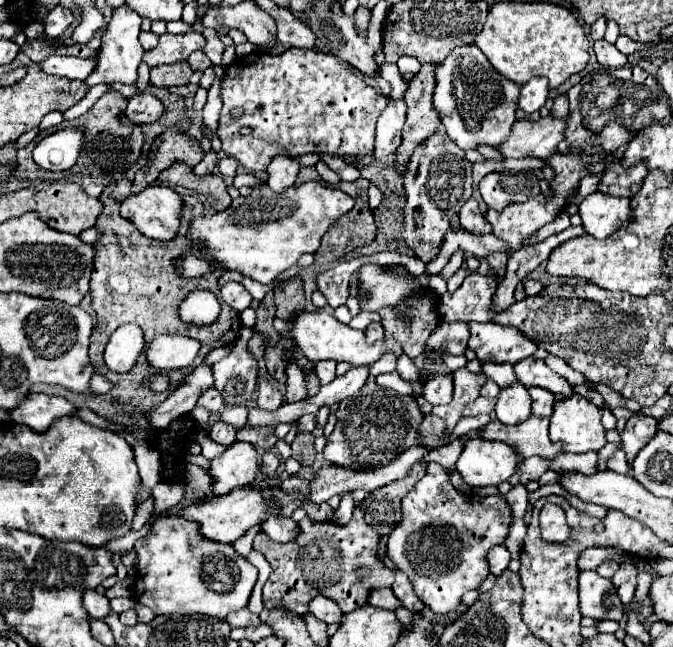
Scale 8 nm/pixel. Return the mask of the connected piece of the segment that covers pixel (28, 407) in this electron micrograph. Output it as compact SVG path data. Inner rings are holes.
M28 394L20 406L10 412L10 420L30 426L34 432L46 432L54 420L76 416L78 408L66 398L48 394Z

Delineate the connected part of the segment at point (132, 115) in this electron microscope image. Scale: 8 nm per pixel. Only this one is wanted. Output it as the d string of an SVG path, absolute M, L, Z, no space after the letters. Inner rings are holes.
M142 92L142 94L136 94L128 100L128 108L126 108L126 116L134 122L134 124L150 124L150 122L156 122L160 116L164 114L164 106L162 102L148 94L148 92Z

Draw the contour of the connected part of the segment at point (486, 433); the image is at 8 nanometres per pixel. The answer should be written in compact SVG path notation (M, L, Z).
M530 416L526 422L518 426L506 426L498 420L492 420L488 426L480 428L482 440L494 440L508 444L516 454L520 456L544 456L554 458L560 454L558 446L554 446L548 438L548 418L536 418Z

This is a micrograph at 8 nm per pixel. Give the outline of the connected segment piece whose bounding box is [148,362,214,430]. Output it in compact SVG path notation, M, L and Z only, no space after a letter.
M202 362L200 366L194 368L192 374L180 380L180 384L168 394L166 402L162 402L158 410L150 412L148 416L150 424L156 430L164 430L172 422L172 418L188 414L196 406L200 394L212 386L214 386L212 368L206 362Z

